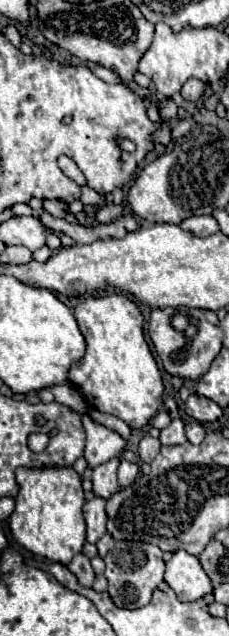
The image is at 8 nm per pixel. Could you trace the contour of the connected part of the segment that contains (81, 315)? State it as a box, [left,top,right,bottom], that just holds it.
[70,293,164,429]

